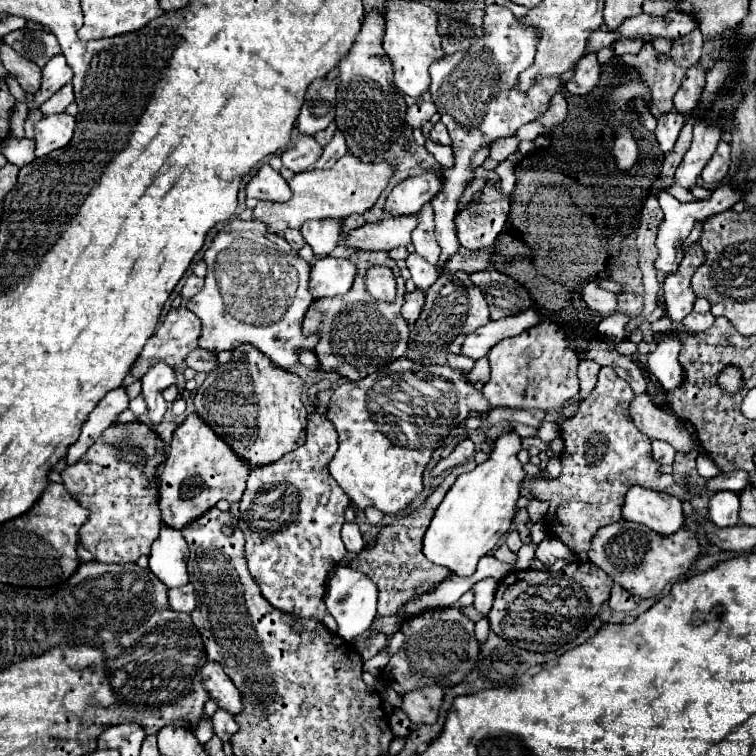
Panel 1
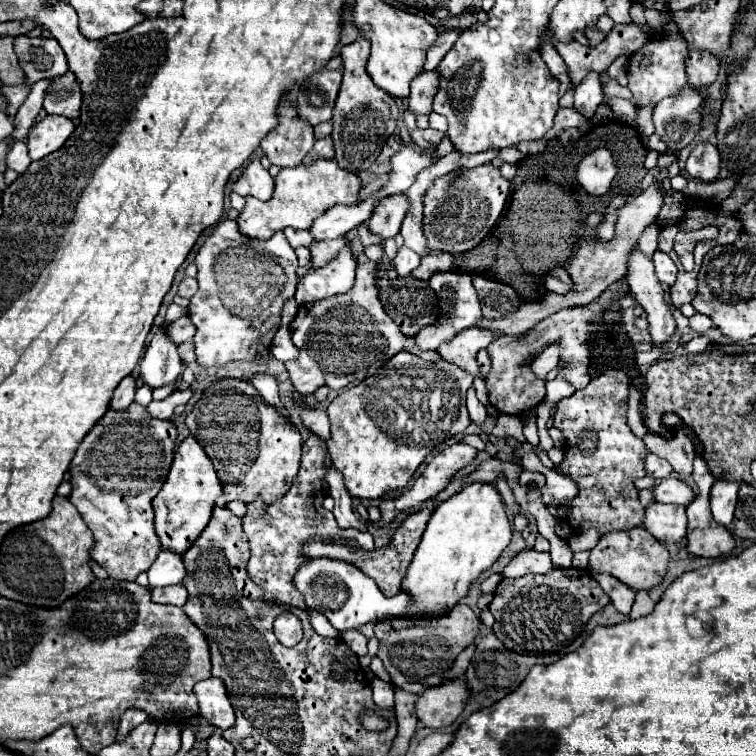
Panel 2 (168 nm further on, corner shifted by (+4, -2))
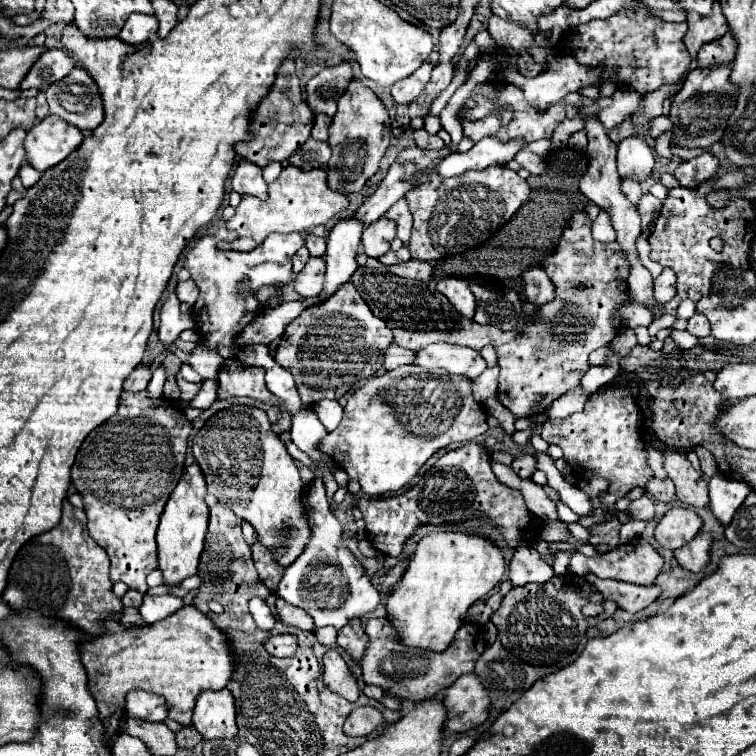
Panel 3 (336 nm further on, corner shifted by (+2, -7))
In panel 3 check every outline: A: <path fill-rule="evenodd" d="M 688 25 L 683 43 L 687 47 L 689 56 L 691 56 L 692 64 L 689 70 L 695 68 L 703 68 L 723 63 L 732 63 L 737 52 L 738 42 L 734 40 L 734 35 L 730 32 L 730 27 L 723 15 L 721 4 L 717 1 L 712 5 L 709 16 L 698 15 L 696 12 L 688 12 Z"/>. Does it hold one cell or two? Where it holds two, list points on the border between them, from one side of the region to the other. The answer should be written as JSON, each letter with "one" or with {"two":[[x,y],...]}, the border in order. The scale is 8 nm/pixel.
{"A":{"two":[[729,32],[727,31],[718,38],[706,42],[698,50],[696,56],[697,66]]}}

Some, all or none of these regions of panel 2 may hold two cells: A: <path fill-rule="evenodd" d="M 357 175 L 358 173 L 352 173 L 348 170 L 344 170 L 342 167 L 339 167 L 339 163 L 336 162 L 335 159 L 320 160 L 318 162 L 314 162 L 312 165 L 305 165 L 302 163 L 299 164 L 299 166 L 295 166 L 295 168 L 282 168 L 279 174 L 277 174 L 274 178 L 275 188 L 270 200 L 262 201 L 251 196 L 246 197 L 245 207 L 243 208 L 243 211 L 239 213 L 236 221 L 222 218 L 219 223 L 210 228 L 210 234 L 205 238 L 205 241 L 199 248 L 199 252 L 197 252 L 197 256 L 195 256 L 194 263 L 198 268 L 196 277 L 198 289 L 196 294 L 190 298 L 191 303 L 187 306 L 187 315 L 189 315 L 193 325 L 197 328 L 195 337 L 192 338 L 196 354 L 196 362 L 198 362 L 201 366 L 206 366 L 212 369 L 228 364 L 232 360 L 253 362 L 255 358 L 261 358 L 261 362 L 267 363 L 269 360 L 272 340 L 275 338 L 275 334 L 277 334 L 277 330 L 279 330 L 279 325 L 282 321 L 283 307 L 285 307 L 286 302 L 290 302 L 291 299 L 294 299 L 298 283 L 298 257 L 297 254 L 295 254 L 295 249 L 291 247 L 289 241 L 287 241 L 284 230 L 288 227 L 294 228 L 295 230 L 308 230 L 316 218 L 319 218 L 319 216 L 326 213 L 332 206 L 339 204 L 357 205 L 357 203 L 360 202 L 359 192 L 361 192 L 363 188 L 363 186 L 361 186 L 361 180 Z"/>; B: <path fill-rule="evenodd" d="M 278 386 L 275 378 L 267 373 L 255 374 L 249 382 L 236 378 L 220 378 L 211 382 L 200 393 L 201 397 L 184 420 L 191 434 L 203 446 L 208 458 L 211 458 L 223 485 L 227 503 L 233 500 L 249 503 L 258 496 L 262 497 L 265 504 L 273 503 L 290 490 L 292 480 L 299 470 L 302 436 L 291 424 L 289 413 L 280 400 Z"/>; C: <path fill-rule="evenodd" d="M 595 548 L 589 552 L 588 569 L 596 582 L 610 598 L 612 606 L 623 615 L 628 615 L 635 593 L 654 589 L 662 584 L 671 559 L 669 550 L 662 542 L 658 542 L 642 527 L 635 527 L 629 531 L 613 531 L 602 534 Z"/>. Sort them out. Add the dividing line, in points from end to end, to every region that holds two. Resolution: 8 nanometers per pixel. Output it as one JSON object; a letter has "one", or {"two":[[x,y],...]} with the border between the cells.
{"A":{"two":[[236,221],[238,229],[242,233],[258,239],[266,239],[276,231],[283,231]]},"B":{"two":[[249,381],[270,405],[274,405],[284,415],[288,416]]},"C":{"two":[[593,574],[595,572],[608,573],[628,585],[635,592]]}}

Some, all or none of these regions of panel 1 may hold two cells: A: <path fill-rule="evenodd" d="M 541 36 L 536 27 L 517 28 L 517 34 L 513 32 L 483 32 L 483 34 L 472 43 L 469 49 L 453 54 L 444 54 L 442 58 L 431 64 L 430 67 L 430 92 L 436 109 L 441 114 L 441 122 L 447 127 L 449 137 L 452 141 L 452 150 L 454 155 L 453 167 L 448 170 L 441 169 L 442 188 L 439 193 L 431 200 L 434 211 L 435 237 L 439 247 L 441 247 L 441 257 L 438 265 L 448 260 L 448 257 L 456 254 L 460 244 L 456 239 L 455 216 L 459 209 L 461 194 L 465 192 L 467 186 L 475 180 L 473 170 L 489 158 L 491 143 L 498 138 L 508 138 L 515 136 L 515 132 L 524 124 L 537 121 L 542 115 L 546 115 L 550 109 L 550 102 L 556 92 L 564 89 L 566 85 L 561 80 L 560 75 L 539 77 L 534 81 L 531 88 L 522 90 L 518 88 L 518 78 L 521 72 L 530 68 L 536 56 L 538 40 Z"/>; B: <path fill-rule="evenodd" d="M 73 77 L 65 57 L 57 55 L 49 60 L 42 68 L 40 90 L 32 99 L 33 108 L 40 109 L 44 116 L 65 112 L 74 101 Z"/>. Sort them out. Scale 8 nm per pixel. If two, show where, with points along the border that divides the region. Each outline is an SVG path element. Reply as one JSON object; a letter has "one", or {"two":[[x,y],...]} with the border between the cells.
{"A":"one","B":{"two":[[71,83],[65,83],[55,91],[40,108]]}}

